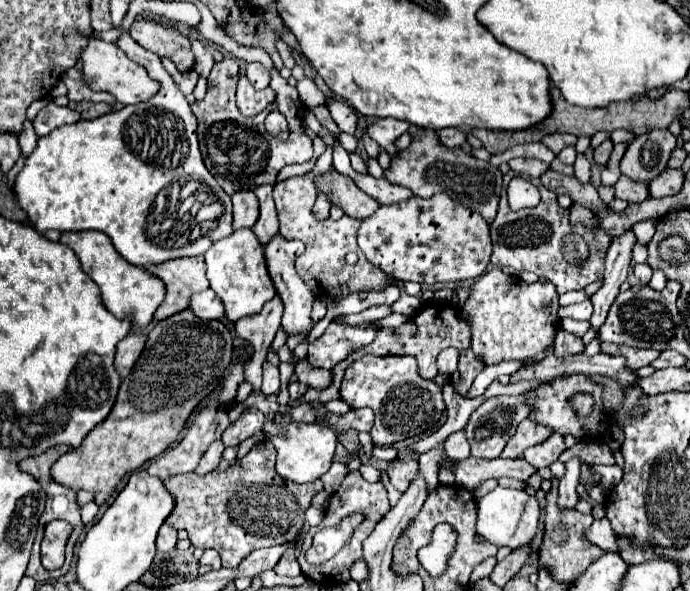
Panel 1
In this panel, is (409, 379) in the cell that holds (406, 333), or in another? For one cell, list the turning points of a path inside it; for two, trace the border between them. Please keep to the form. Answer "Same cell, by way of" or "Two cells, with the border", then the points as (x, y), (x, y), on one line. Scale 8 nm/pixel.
Two cells, with the border (354, 362), (360, 360), (365, 354), (374, 354), (378, 357), (414, 356), (418, 362), (419, 376), (425, 380), (434, 380)

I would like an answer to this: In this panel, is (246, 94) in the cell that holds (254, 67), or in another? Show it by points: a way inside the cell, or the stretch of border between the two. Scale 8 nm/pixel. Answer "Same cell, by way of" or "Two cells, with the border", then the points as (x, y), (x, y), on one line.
Two cells, with the border (245, 75), (249, 79), (249, 82), (251, 82), (251, 84), (257, 90), (264, 90), (265, 88), (269, 87)

